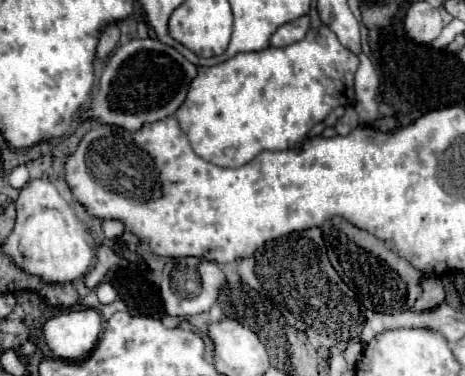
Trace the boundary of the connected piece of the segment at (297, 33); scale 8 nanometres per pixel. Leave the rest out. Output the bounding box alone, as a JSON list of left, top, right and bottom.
[271,16,311,46]

